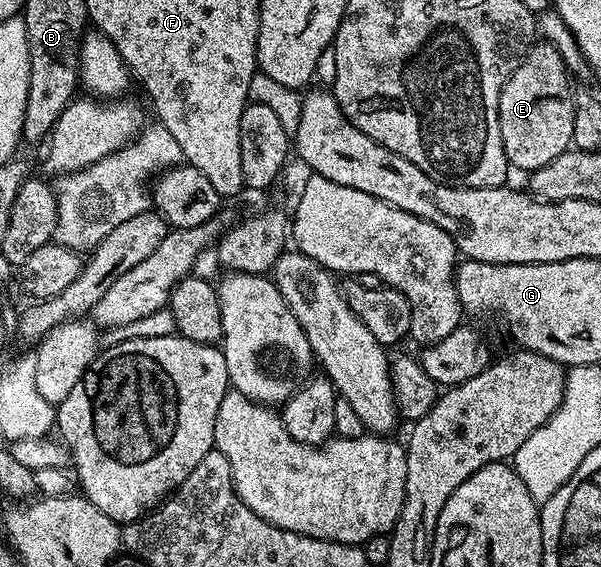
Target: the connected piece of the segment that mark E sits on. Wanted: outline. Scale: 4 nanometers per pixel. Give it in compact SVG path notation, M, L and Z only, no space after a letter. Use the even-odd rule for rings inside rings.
M538 41L527 48L516 69L509 75L503 85L498 102L498 120L500 121L501 140L504 141L504 151L507 164L519 167L523 173L540 169L555 157L565 152L573 142L575 129L575 111L572 82L566 63L556 52L554 46L545 41Z

